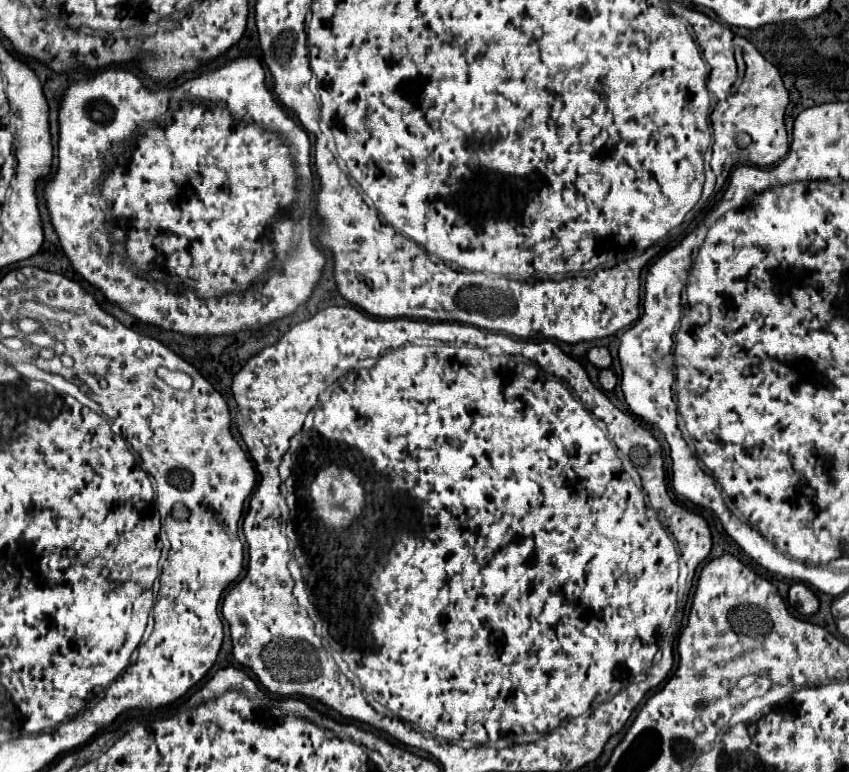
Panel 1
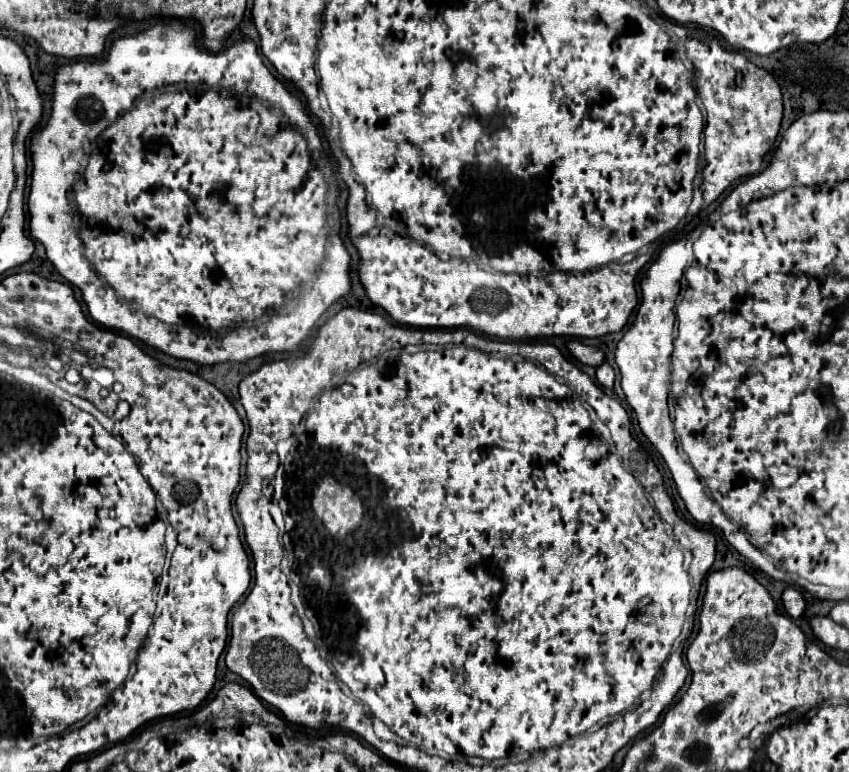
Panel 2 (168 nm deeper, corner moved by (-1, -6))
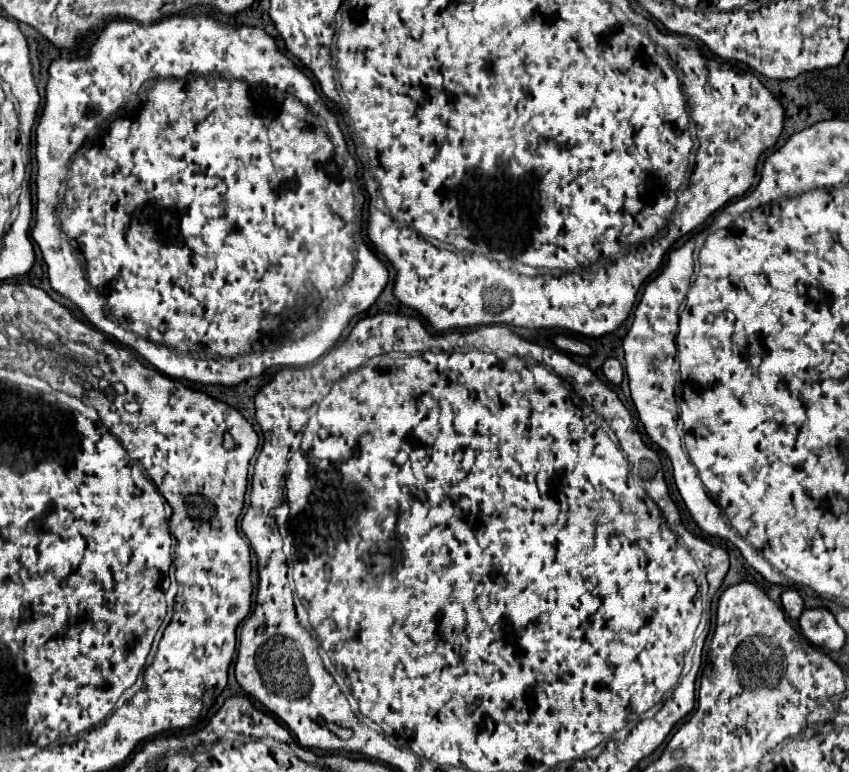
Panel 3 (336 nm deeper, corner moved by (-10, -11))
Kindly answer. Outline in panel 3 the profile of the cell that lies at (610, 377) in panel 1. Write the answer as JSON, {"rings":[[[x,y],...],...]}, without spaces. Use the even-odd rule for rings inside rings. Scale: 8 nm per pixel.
{"rings":[[[608,358],[606,362],[604,362],[604,366],[602,366],[602,372],[604,372],[604,376],[606,376],[606,380],[610,382],[610,384],[620,384],[622,382],[622,374],[624,374],[624,370],[622,370],[622,364],[616,360],[616,358]]]}

